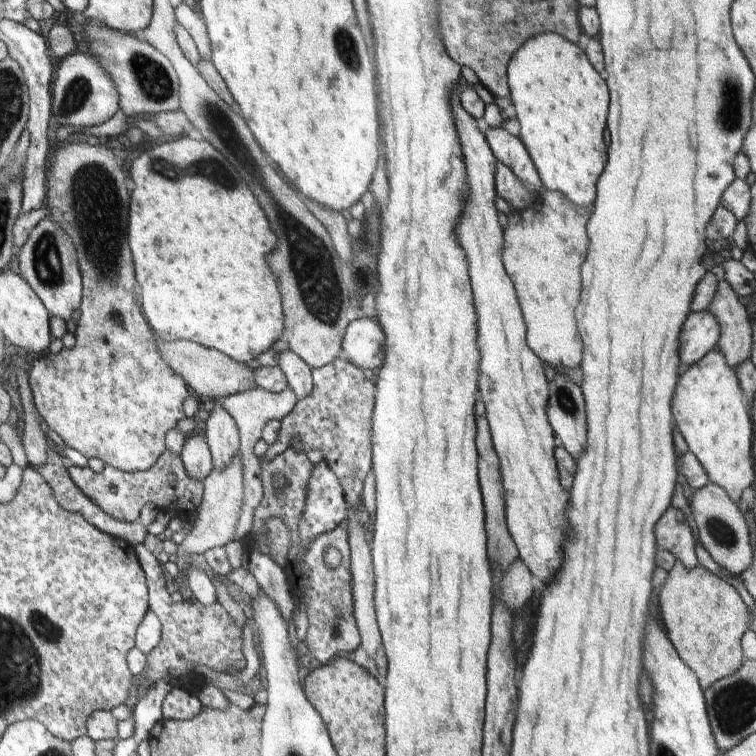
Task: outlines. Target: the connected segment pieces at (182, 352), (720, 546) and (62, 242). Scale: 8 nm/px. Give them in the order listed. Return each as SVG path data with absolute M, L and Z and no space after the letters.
M157 338L157 350L161 352L161 358L165 360L165 364L169 364L169 368L183 378L189 392L195 394L199 400L217 400L217 398L235 396L235 394L257 388L253 380L253 370L247 364L235 362L233 358L229 358L227 354L219 350L209 350L201 344L185 342L185 340L175 340L167 344L159 338Z
M705 484L703 488L693 490L689 510L691 510L691 520L699 528L699 542L703 544L703 548L707 550L711 560L715 564L719 564L719 568L725 568L733 576L739 576L745 568L751 566L753 550L749 546L745 520L743 520L741 512L737 510L737 504L723 492L723 488L715 486L715 484Z
M45 218L31 230L27 242L17 250L17 266L23 280L33 288L51 318L67 322L77 316L83 292L77 254L71 238L53 220Z

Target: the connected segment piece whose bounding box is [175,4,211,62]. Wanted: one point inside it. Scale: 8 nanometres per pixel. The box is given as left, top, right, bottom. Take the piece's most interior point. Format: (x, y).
(187, 16)

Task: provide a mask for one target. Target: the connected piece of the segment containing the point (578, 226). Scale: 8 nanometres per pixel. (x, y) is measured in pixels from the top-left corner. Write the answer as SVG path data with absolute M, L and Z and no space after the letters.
M547 192L549 200L551 200L551 208L547 206L547 212L539 212L537 208L527 208L527 210L513 210L511 216L507 218L509 224L503 230L503 268L505 274L509 276L517 300L519 300L519 308L521 308L521 316L525 322L525 342L529 346L529 350L541 360L551 364L555 370L561 368L577 368L583 360L583 340L579 336L577 324L575 324L575 308L579 304L579 296L581 296L581 264L587 256L587 246L589 246L589 238L587 238L587 220L589 220L589 212L587 208L581 208L577 204L573 204L565 194L559 192Z

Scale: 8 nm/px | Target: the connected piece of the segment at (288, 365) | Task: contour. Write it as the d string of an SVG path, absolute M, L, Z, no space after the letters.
M283 352L279 354L279 368L287 378L289 388L293 394L303 400L309 396L313 388L313 376L311 376L311 366L307 366L295 352Z

